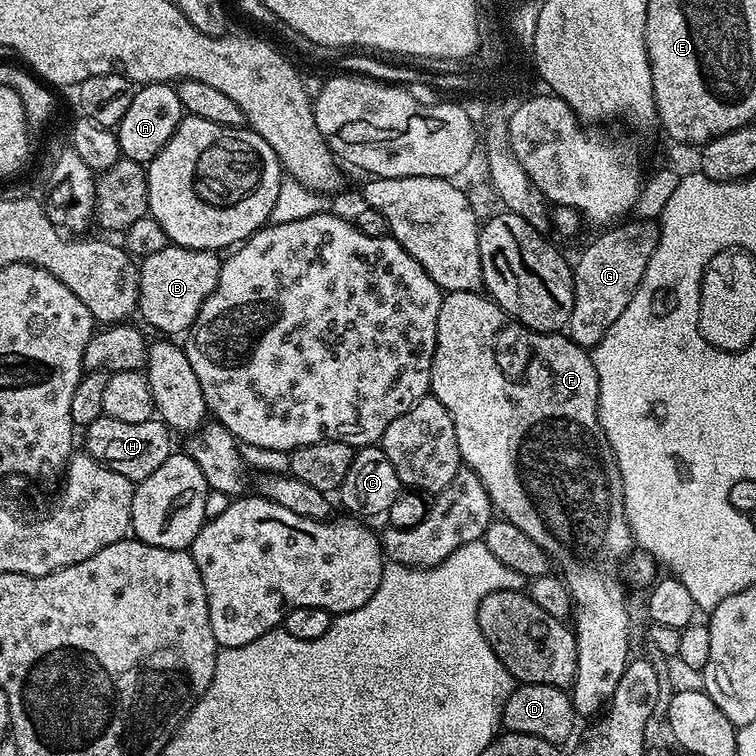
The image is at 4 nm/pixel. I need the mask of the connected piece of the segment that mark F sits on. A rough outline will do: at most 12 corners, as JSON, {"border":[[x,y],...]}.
{"border":[[480,292],[431,395],[574,605],[573,710],[626,670],[634,537],[589,349]]}

